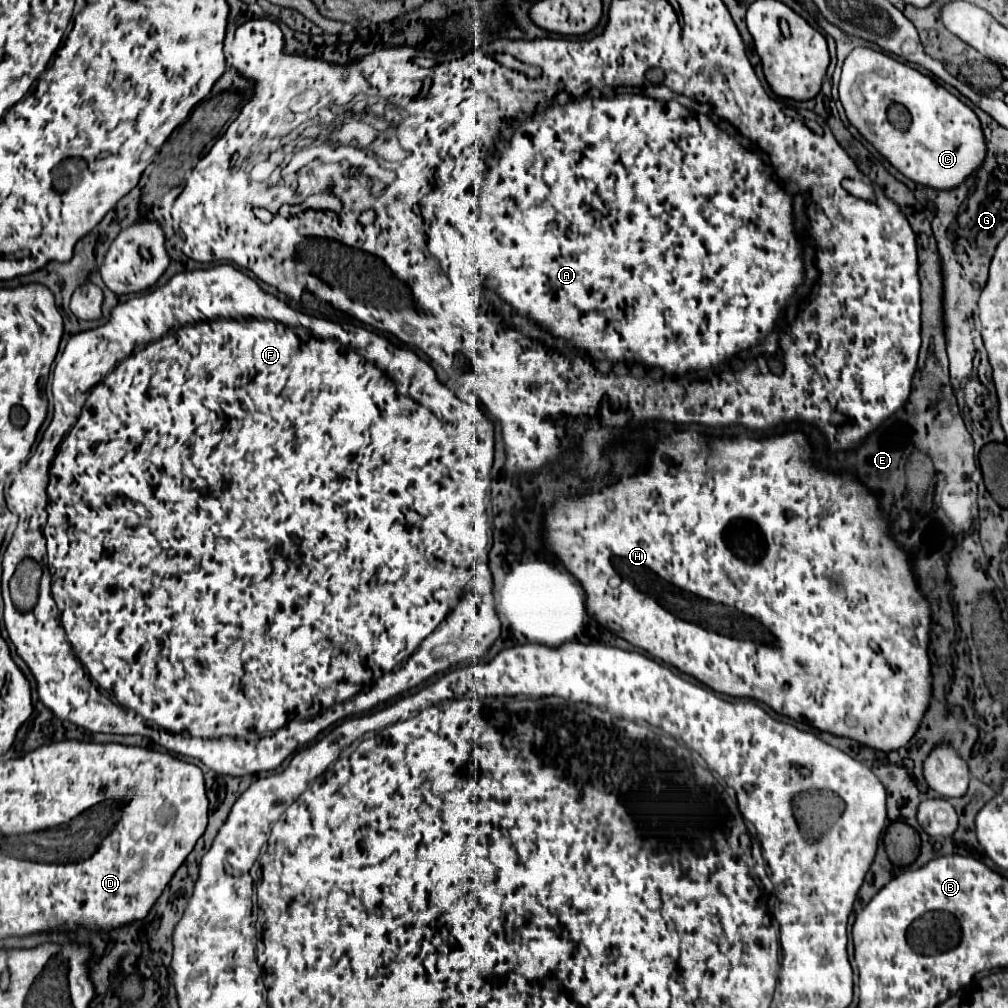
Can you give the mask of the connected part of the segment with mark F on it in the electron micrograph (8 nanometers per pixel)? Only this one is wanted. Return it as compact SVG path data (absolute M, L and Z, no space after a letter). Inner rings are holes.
M219 264L213 266L213 268L207 268L207 270L185 270L185 272L179 272L179 274L175 274L165 286L155 288L153 292L135 296L135 298L131 298L131 300L127 300L127 302L123 302L123 304L117 304L117 306L111 310L111 318L109 318L103 326L99 326L99 328L95 328L95 330L85 330L85 332L73 334L73 336L69 338L65 350L63 350L61 360L59 360L57 366L55 366L55 372L53 372L53 406L53 420L51 420L49 428L45 430L45 434L43 434L43 438L41 438L41 442L39 442L35 454L30 457L31 460L28 456L26 462L23 460L21 464L13 466L7 474L5 482L5 503L7 504L8 498L6 497L8 497L9 489L9 504L11 504L11 508L15 510L9 510L9 512L11 512L9 525L15 516L17 518L19 516L19 524L17 524L17 530L15 530L15 534L13 534L13 540L11 540L11 544L7 546L5 556L3 556L1 587L4 601L3 620L5 626L7 626L7 630L9 630L9 638L13 638L13 644L15 644L15 648L17 648L17 654L27 662L27 666L29 666L31 672L33 672L33 676L37 678L37 688L39 688L39 698L41 698L41 702L43 702L57 718L67 720L67 722L73 722L73 724L77 724L77 726L81 726L81 728L87 728L87 730L91 730L91 732L111 732L111 734L118 735L137 734L147 736L147 738L153 742L157 742L157 744L161 744L163 748L167 748L167 750L171 750L171 752L179 752L179 754L187 754L187 756L199 756L201 762L207 764L207 766L209 766L211 770L215 770L217 774L245 776L245 774L275 770L275 768L281 766L281 762L283 762L287 756L291 756L295 750L299 750L299 748L305 746L307 742L315 740L315 738L319 736L319 732L327 730L329 726L333 726L333 724L337 724L337 722L341 722L341 720L345 720L345 718L349 718L349 716L365 714L365 712L377 708L379 704L391 702L391 700L395 700L399 694L403 694L403 692L407 692L407 690L419 686L421 682L429 680L429 678L435 676L437 672L443 672L443 670L447 670L447 668L451 668L451 666L455 666L455 664L469 664L469 662L481 658L481 656L489 650L489 646L495 642L495 638L499 636L501 622L499 622L499 618L497 618L497 614L495 614L495 606L493 606L491 578L475 578L477 566L481 566L481 562L483 562L485 570L489 570L489 568L487 568L487 554L489 554L489 550L491 550L491 522L493 522L493 512L491 512L491 488L489 488L489 484L491 484L489 472L491 472L491 466L493 466L493 424L485 418L485 414L483 414L479 408L475 408L475 406L471 406L471 404L459 400L449 388L445 388L443 384L439 384L439 380L437 380L437 376L435 376L435 370L433 370L425 360L421 360L415 352L405 350L405 348L397 348L397 346L393 346L387 338L383 338L383 336L379 336L379 334L375 334L375 332L371 332L371 330L367 330L367 328L363 328L363 326L335 324L335 322L329 322L329 320L323 320L323 318L313 318L313 316L295 312L295 310L287 308L285 304L281 304L279 298L275 298L275 296L263 292L253 278L241 274L239 270L235 270L235 268L229 266L229 264ZM297 374L299 374L299 394L295 392L295 390L297 390L297 388L295 388L295 378L297 378ZM27 556L31 556L33 560L40 564L45 564L44 560L47 557L47 566L49 566L49 570L51 570L51 576L49 576L47 566L43 566L43 572L45 572L45 574L43 574L43 578L41 578L39 584L39 600L37 600L35 608L33 608L33 610L27 610L27 612L19 612L17 606L13 606L13 600L11 600L9 576L13 576L17 564L19 564L23 558L27 558ZM53 598L55 598L59 610L57 610ZM443 642L452 642L452 645L449 645L449 647L437 647L437 644L443 644ZM93 682L97 682L97 686L101 686L105 692L109 692L119 706L117 706L115 702L111 702L107 696L103 696Z

